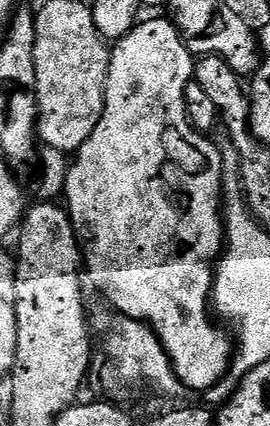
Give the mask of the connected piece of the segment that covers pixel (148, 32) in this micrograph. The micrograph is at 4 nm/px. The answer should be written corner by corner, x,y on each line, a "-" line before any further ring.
167,17
152,18
149,22
141,21
125,38
119,39
111,47
108,55
108,79
102,120
98,120
98,128
90,132
90,140
86,140
86,144
82,144
82,148
75,155
76,163
74,160
69,165
63,197
68,198
66,209
72,216
73,226
76,227
76,237
82,243
82,262
91,285
93,282
102,293
108,294
117,315
133,318
152,327
152,331
160,338
169,360
172,361
172,370
185,389
207,392
225,381
234,361
234,342
228,339
226,331
219,330
212,323
210,299
214,294
214,263
221,257
226,246
226,223
222,217
222,195
225,193
226,183
219,145
213,140
211,142
208,139
211,137
197,130
188,119
184,93
193,78
194,55
188,49
188,45
180,39
180,33

